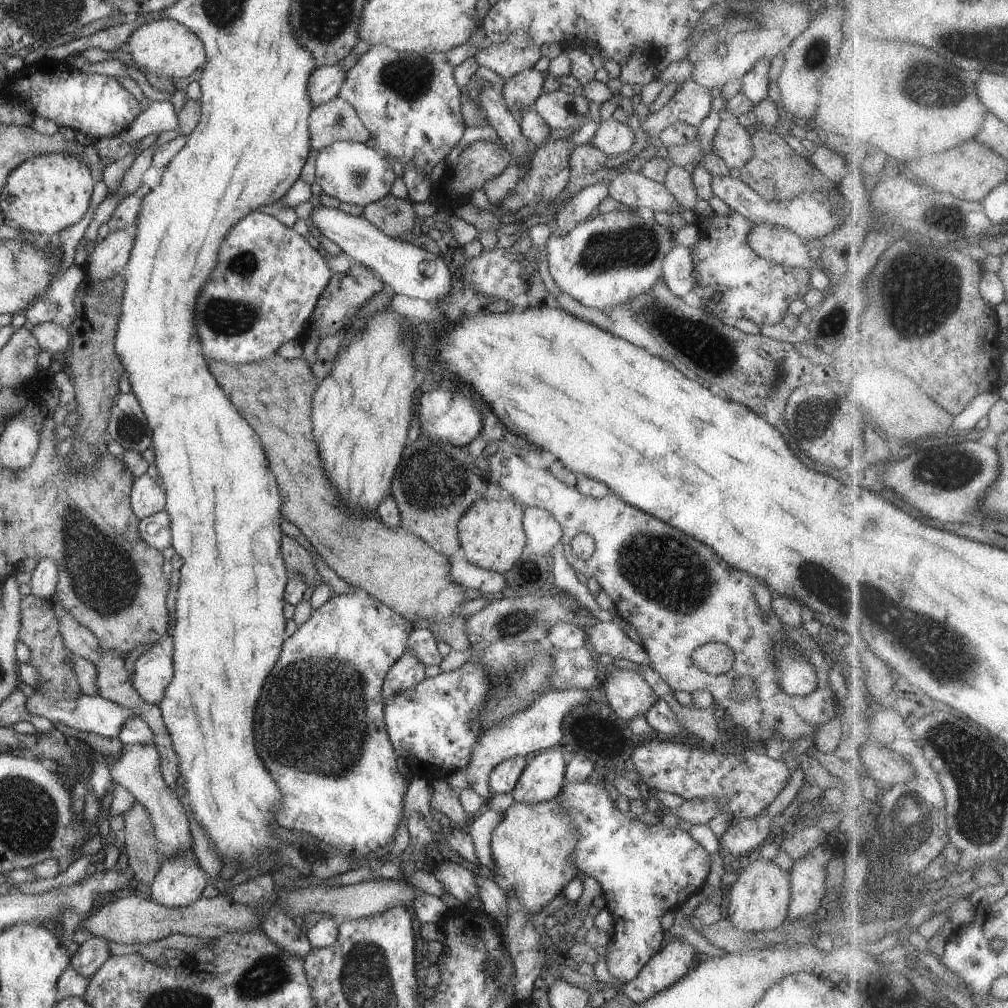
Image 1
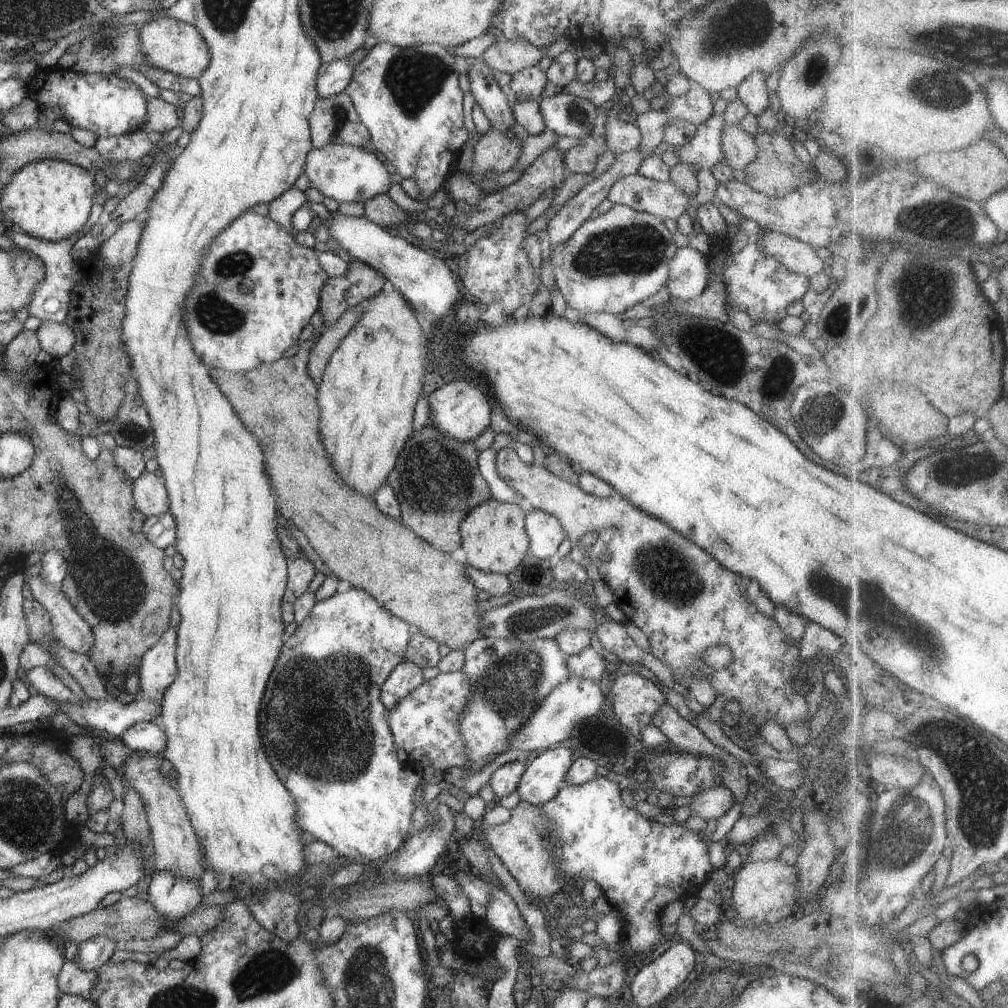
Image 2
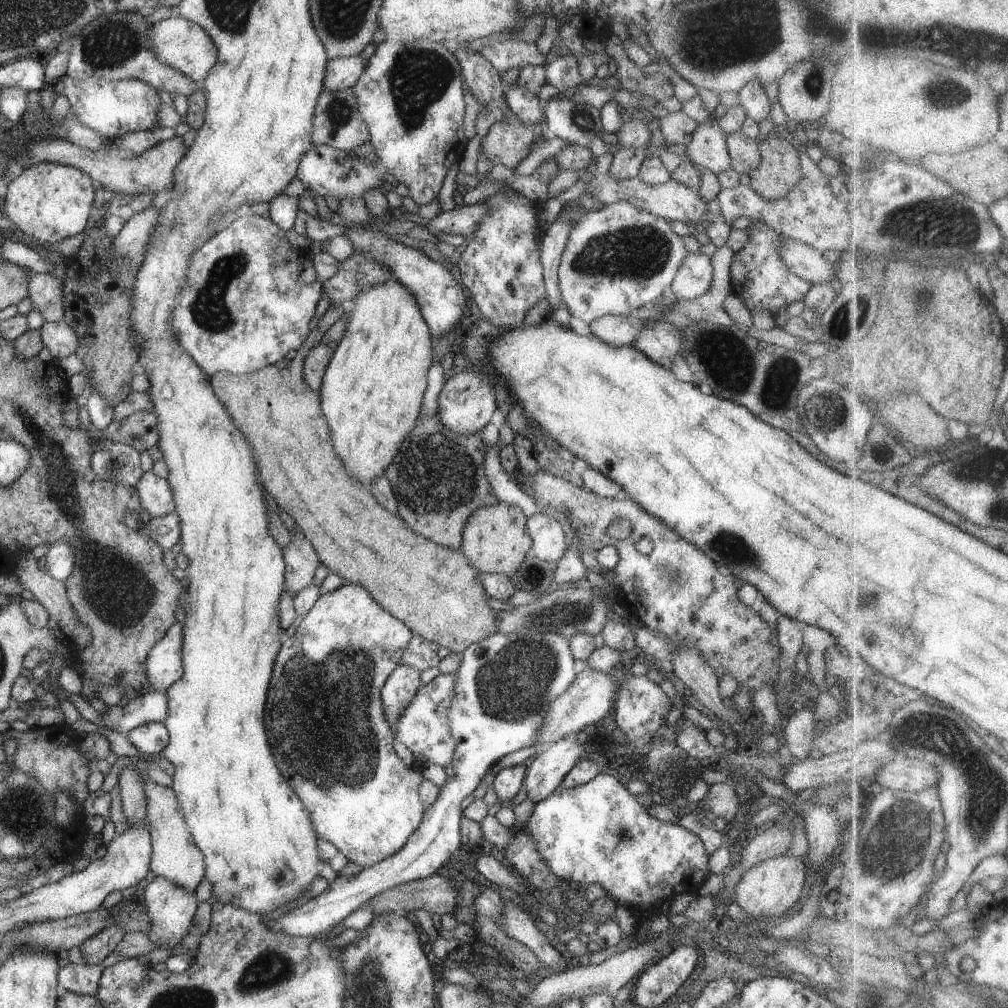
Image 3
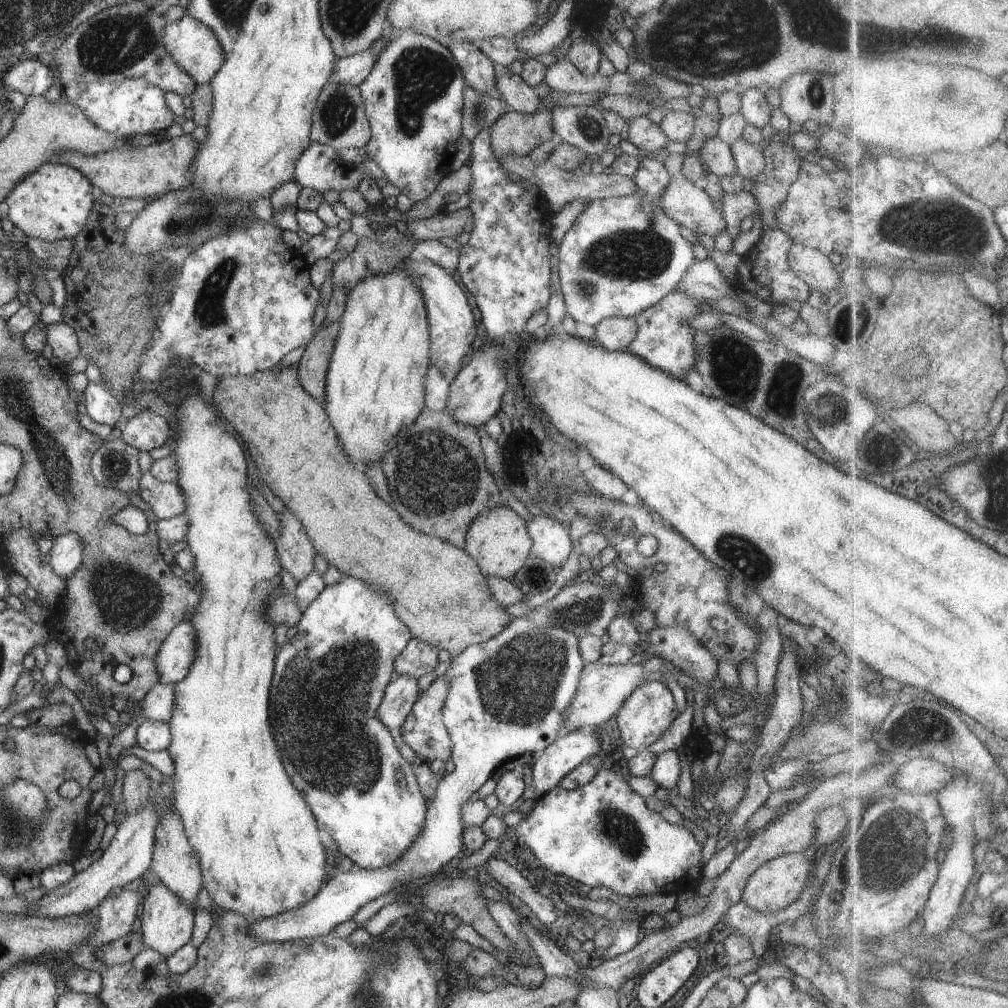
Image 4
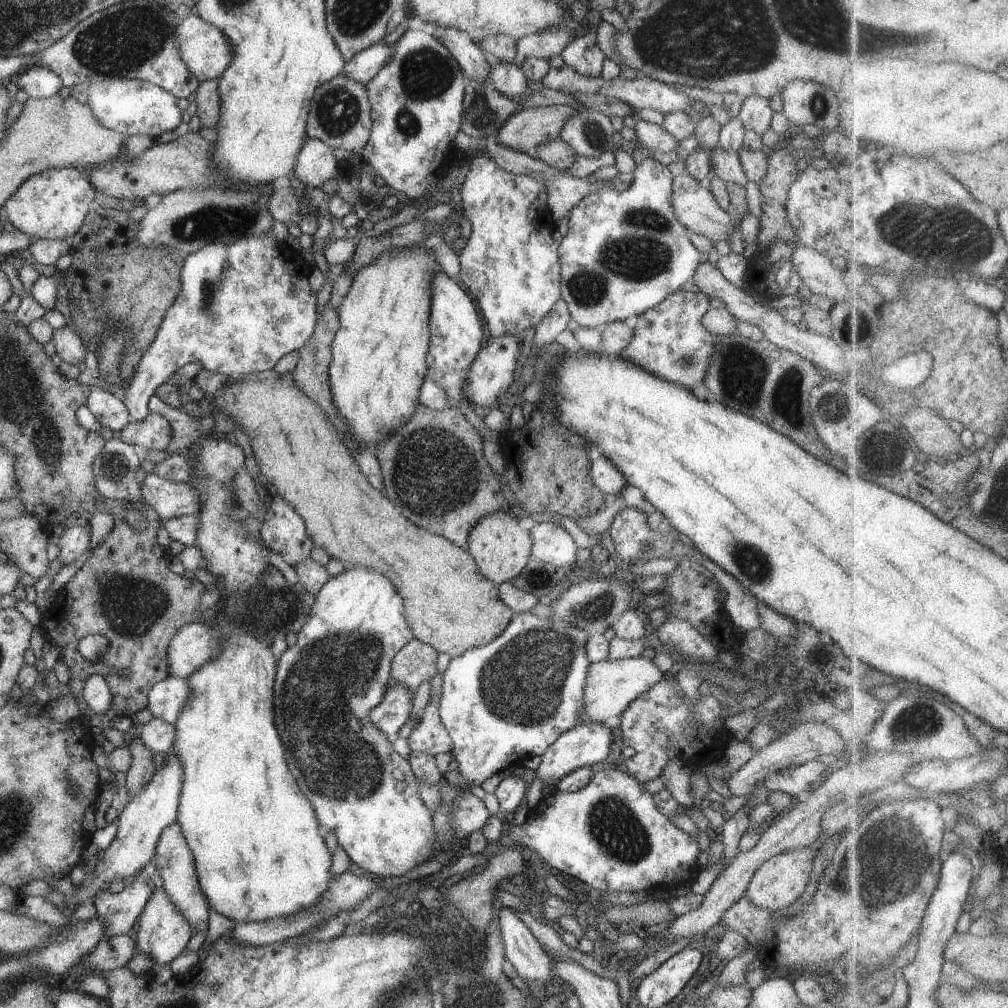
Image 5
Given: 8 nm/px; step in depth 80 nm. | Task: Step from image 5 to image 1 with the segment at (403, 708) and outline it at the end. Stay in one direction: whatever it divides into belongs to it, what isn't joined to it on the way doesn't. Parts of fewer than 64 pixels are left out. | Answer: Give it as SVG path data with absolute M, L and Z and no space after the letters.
M407 650L386 673L381 690L384 700L422 682L426 678L425 667L412 651Z

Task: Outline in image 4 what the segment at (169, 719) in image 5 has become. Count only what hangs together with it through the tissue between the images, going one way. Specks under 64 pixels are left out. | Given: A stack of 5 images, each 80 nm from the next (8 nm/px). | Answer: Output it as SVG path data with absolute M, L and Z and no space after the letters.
M156 683L144 698L135 706L131 717L142 722L144 720L162 721L170 720L175 699L175 686Z

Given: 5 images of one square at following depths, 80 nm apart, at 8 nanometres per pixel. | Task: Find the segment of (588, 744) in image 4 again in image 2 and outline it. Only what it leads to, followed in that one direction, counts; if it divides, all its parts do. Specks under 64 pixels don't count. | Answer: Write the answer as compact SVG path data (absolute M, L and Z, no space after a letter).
M564 744L542 751L534 760L526 762L515 790L524 805L543 805L563 786L572 762L572 752Z

